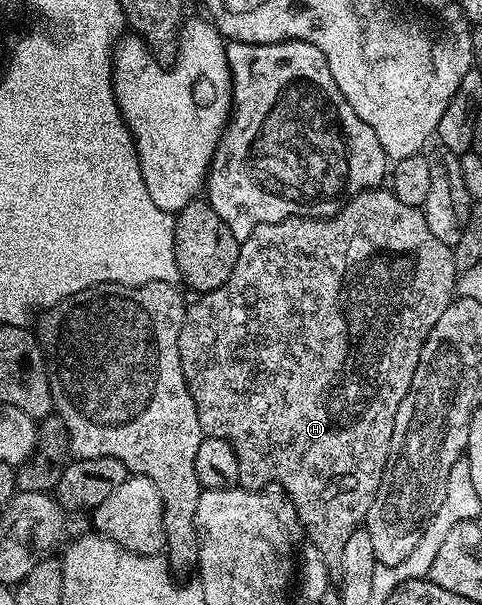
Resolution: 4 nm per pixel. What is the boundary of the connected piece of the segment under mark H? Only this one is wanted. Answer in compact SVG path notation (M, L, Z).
M385 187L364 189L356 197L350 197L334 217L284 217L279 223L255 227L248 239L240 242L240 247L231 279L215 291L200 294L197 302L194 305L192 302L185 310L183 327L179 331L179 359L185 382L189 385L191 399L199 415L202 434L231 443L239 459L240 488L261 491L267 484L281 484L298 513L304 536L309 536L308 544L316 547L319 555L323 555L329 564L330 578L337 579L341 575L343 547L364 522L381 486L399 403L403 403L411 387L411 379L431 327L435 327L435 323L439 323L439 315L447 311L451 300L449 292L458 288L459 270L452 248L439 243L439 239L431 235L424 212L418 207L407 207L407 203L399 203L397 196Z

